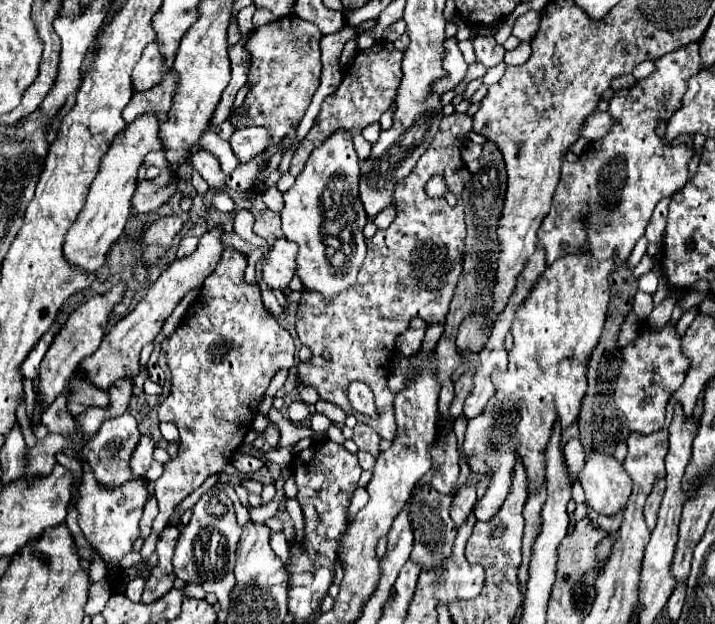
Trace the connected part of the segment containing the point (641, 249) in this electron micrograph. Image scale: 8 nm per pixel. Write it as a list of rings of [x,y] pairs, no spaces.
[[[643,236],[636,243],[636,245],[635,245],[631,255],[630,255],[630,257],[627,260],[627,264],[630,267],[635,267],[640,262],[642,257],[646,254],[647,247],[648,247],[648,241]]]

